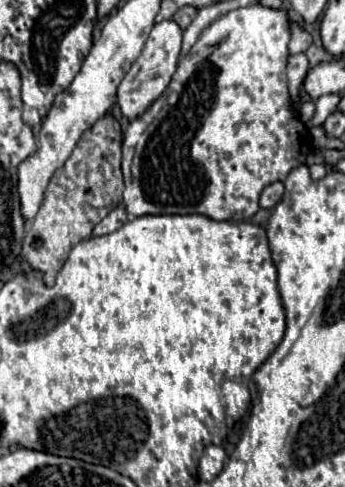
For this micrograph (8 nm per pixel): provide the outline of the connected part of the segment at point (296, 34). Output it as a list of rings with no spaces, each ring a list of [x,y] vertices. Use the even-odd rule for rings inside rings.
[[[295,21],[289,23],[289,31],[291,31],[291,41],[289,41],[289,53],[305,53],[307,47],[313,43],[313,37]]]

